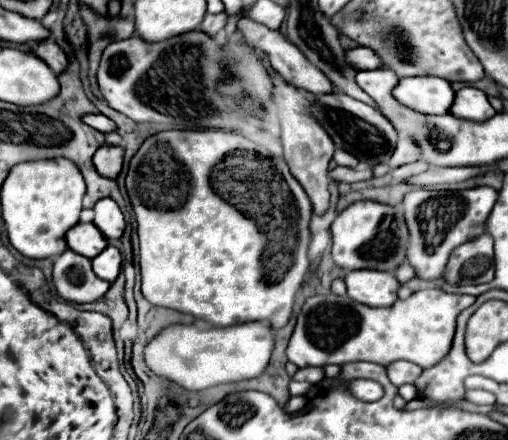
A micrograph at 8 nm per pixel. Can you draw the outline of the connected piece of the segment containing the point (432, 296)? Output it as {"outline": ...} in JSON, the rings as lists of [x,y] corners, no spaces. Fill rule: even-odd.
{"outline":[[[441,288],[419,290],[407,300],[397,300],[389,308],[369,308],[357,304],[349,298],[339,296],[313,296],[303,304],[303,310],[297,318],[295,332],[287,346],[289,362],[297,364],[299,368],[305,366],[327,366],[327,364],[349,364],[349,362],[375,362],[381,366],[389,366],[395,360],[409,360],[419,364],[421,368],[435,366],[451,348],[453,334],[455,334],[455,320],[463,308],[469,308],[475,302],[475,296],[469,294],[449,294]]]}

